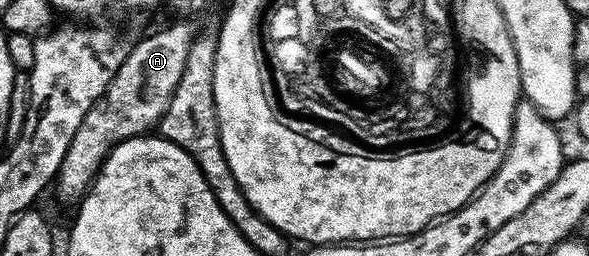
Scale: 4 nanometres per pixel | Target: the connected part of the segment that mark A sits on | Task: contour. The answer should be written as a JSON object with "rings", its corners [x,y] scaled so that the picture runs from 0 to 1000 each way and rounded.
{"rings":[[[317,78],[301,82],[306,82],[301,98],[272,113],[241,148],[233,176],[226,172],[187,340],[166,387],[166,402],[146,434],[146,465],[139,465],[139,496],[132,496],[119,559],[119,590],[112,590],[112,621],[105,621],[105,652],[95,676],[92,742],[105,781],[134,789],[156,727],[156,703],[166,684],[190,578],[222,535],[256,523],[270,492],[282,418],[289,418],[302,309],[309,309],[316,215],[323,215],[329,156],[329,125],[312,86]]]}

